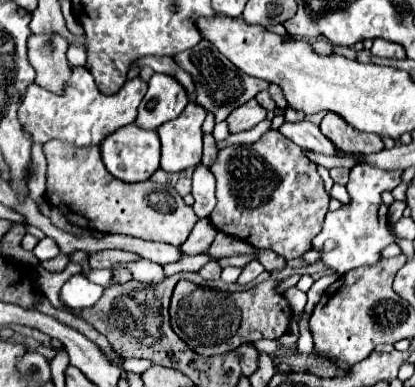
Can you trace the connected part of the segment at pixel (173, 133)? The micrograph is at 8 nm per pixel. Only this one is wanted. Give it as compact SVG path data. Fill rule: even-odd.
M188 103L180 117L158 127L162 141L160 167L166 173L178 173L200 163L204 117L206 111L200 105Z

